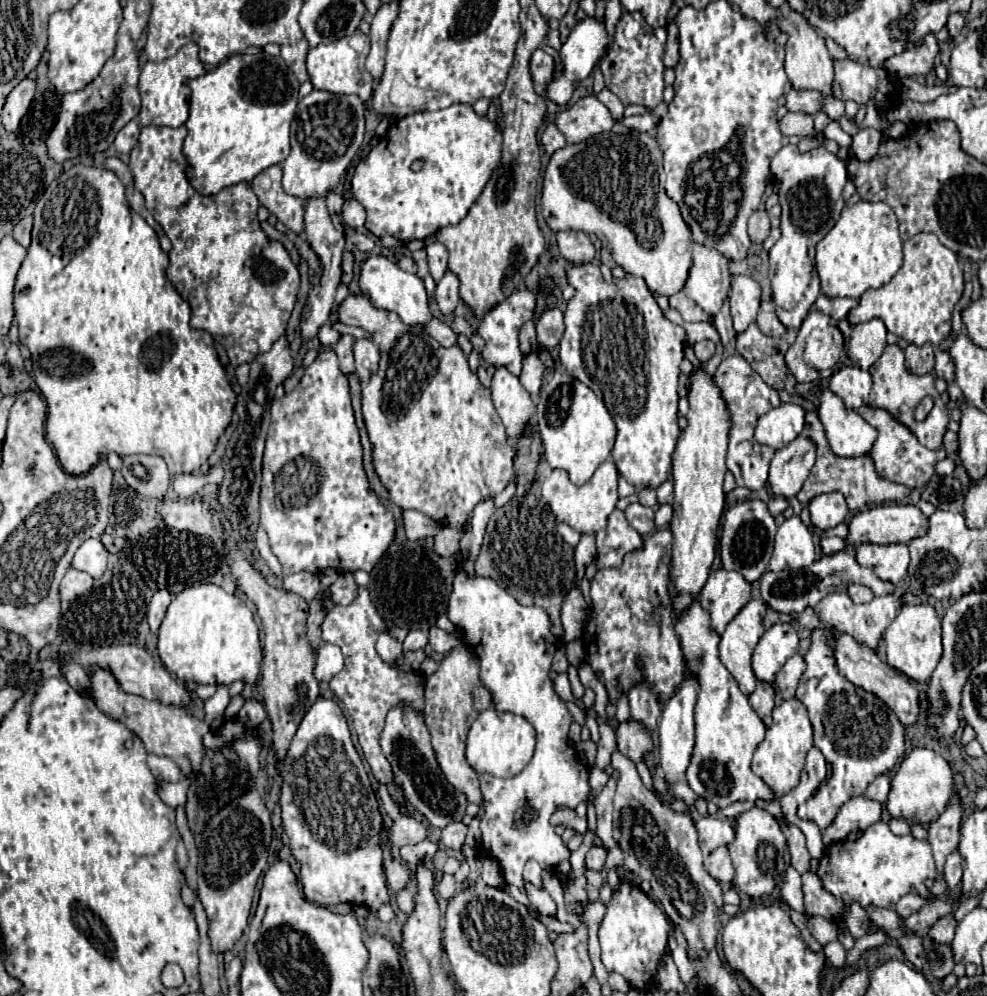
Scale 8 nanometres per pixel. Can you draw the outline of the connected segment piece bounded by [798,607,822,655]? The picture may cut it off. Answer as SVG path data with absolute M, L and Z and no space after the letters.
M808 607L804 609L800 615L798 615L798 635L800 635L800 649L798 653L804 655L808 651L808 645L810 645L810 631L814 631L816 627L820 627L820 619L816 617L814 609Z

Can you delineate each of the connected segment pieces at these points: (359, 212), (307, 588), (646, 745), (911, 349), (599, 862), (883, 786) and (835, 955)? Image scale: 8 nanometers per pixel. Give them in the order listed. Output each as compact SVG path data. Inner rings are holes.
M348 199L344 201L344 209L342 209L342 219L348 227L356 229L356 231L364 231L364 221L366 221L366 211L364 207L356 201L356 199Z
M294 573L292 577L284 579L284 589L304 597L308 603L322 591L322 583L318 575L312 573Z
M628 721L628 723L620 723L620 727L616 729L616 741L618 741L618 749L636 761L642 761L642 755L650 749L654 749L654 743L650 739L650 735L646 733L646 729L636 723L636 721Z
M908 345L906 349L906 367L912 375L926 375L934 369L934 349L932 345Z
M592 845L590 851L586 853L586 865L584 867L590 869L590 871L600 873L606 865L606 857L608 857L608 851L602 845Z
M888 775L876 777L868 785L868 789L866 789L866 797L868 799L874 799L874 801L880 801L882 805L888 801L888 793L890 793L890 777Z
M834 941L834 943L828 943L824 945L824 955L828 959L828 963L838 969L844 965L844 959L846 959L846 949L840 945L840 941Z

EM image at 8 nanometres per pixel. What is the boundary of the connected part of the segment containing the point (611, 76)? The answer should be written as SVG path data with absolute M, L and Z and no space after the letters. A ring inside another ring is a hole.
M622 11L620 23L616 25L614 41L608 47L606 55L600 61L600 71L604 75L606 87L624 103L624 105L648 105L656 107L662 101L664 91L664 43L666 43L666 29L664 27L650 27L642 13L628 13Z

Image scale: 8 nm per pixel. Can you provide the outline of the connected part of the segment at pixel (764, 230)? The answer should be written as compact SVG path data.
M764 209L756 211L750 221L748 221L748 233L750 233L750 239L758 245L762 245L768 235L770 235L770 221L768 221L768 215Z

